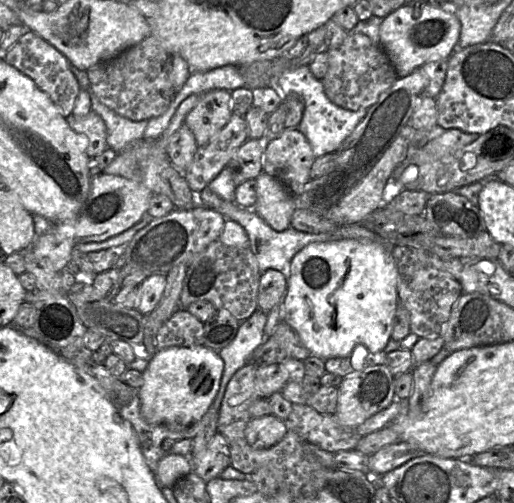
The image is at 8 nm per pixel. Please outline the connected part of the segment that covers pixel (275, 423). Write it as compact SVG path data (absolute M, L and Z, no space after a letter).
M264 415L249 420L245 428L245 438L252 448L265 449L278 443L286 432L284 421L274 415Z

